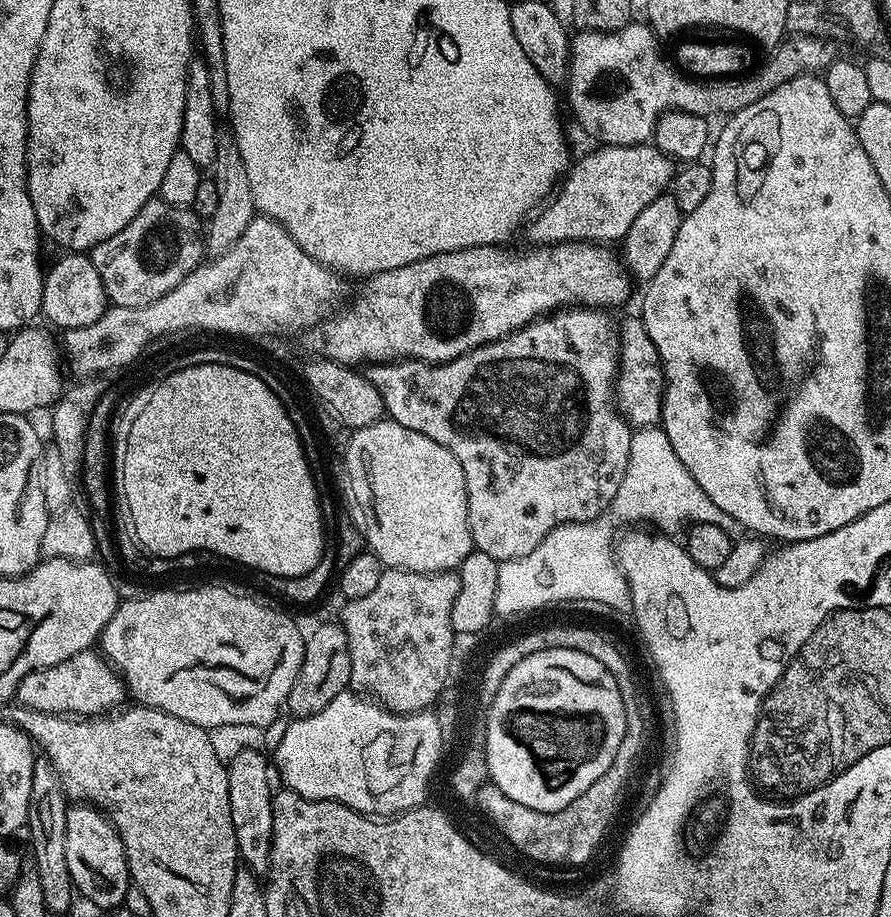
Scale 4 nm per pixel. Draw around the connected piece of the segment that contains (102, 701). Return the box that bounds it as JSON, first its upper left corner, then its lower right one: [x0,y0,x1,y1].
[14,650,126,718]

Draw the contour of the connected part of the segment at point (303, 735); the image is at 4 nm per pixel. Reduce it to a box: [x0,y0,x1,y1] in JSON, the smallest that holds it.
[274,690,446,818]

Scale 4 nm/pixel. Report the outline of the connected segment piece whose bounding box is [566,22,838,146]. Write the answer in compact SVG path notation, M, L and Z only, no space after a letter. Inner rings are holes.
M630 22L617 32L577 31L568 46L568 104L581 130L593 136L600 146L649 143L656 124L667 112L685 112L705 118L737 112L758 102L758 98L770 94L770 90L782 86L782 82L823 73L838 58L831 39L822 35L792 34L765 55L768 57L764 65L762 60L759 67L739 78L685 78L671 63L664 61L657 33L647 23L636 23Z

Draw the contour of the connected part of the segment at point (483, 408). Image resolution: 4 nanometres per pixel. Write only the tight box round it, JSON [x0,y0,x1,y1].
[366,308,633,562]

